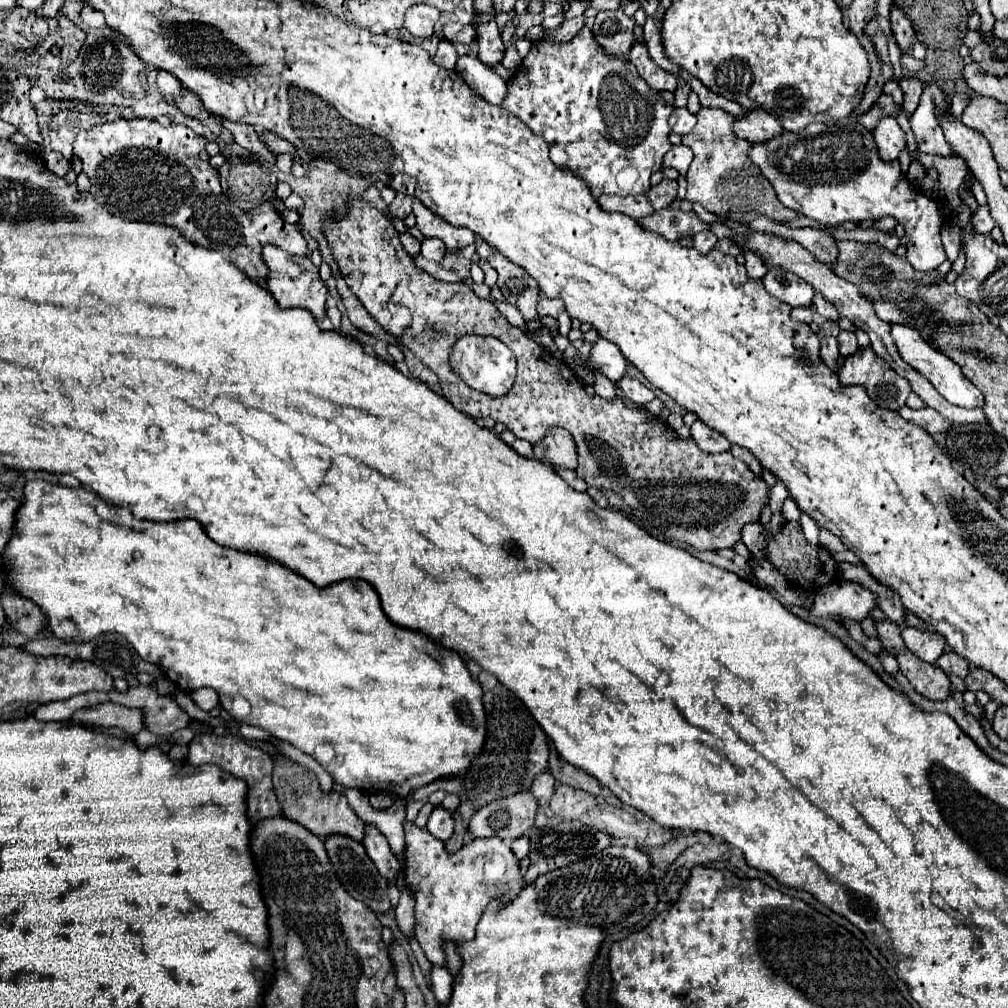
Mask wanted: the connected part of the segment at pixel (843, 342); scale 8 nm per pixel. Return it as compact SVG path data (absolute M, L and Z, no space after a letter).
M840 332L838 334L838 350L840 350L840 354L846 358L846 356L852 356L852 354L856 354L858 352L858 340L856 340L856 336L852 334L852 332Z

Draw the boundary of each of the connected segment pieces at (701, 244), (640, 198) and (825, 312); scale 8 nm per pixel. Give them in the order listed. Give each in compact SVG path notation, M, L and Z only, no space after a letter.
M708 230L694 236L694 248L696 248L700 254L708 254L708 252L714 248L716 242L718 242L718 238L716 238L712 232L708 232Z
M638 194L638 196L600 196L596 198L600 208L606 210L606 212L620 212L620 214L626 214L634 220L640 220L640 218L646 218L648 214L654 212L654 208L650 206L646 194Z
M816 292L816 302L814 302L814 306L816 306L816 312L818 312L822 318L832 320L832 322L838 322L838 320L840 320L840 314L836 312L836 308L834 308L830 302L826 302L824 296L818 294L818 292Z

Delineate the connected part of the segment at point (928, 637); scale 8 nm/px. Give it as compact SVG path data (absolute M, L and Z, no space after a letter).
M904 628L902 630L904 644L912 654L916 654L920 660L934 664L938 656L944 652L944 638L936 634L934 630L922 630L922 628Z

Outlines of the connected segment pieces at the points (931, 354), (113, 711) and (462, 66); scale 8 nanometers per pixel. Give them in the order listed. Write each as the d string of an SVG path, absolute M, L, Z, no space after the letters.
M892 326L892 336L896 340L896 346L900 348L900 354L904 358L904 362L908 362L914 370L918 370L926 380L930 380L930 384L954 406L962 406L962 408L972 409L983 407L983 394L968 380L964 378L960 366L950 360L948 356L944 356L942 352L934 350L928 342L922 342L920 334L916 334L916 330L908 330L908 326Z
M106 702L100 706L80 710L72 722L102 726L102 728L120 728L130 736L136 736L144 728L144 714L142 710L120 706L114 702Z
M460 56L456 64L456 72L480 94L488 104L502 104L506 98L506 82L488 66L484 66L478 58Z

